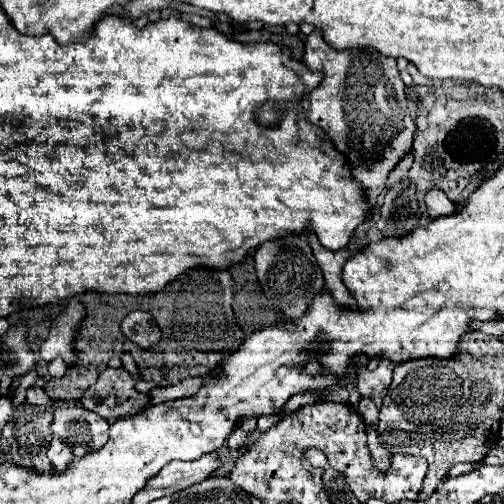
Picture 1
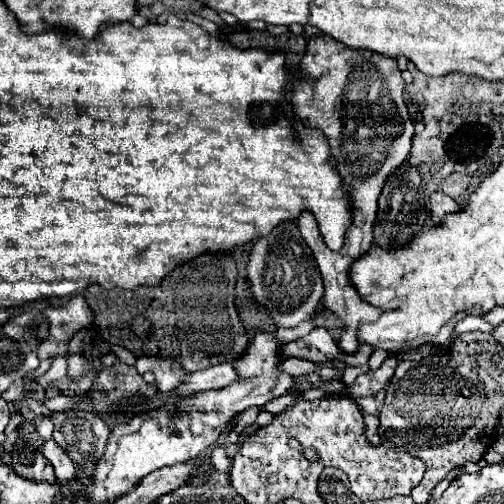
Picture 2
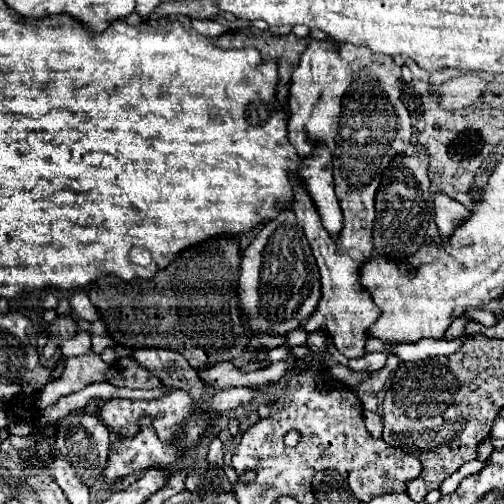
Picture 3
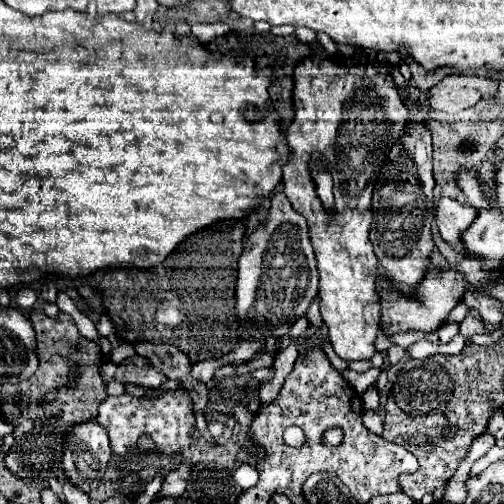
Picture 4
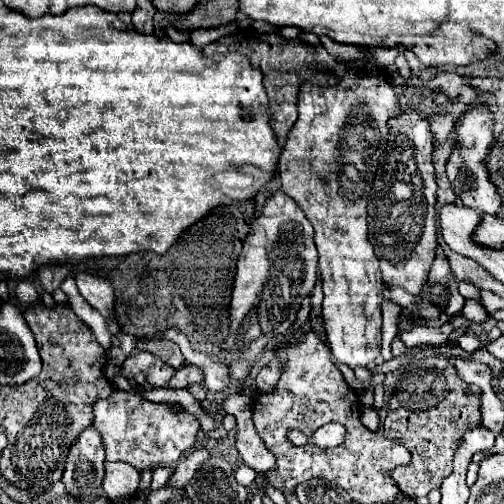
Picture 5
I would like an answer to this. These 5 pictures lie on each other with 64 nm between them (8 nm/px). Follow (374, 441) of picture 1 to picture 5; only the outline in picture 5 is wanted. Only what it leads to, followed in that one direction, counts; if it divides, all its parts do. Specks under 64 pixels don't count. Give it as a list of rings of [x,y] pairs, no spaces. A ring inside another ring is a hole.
[[[364,408],[364,412],[362,412],[360,420],[362,420],[362,424],[364,424],[368,430],[372,430],[372,432],[376,432],[376,430],[378,430],[380,420],[378,420],[378,412],[376,412],[374,408]]]

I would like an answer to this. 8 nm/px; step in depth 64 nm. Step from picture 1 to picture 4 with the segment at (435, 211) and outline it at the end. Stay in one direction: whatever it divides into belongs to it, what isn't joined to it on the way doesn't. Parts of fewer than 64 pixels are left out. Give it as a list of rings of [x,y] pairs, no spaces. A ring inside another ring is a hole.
[[[440,198],[436,206],[436,224],[440,230],[440,236],[444,242],[456,250],[458,254],[466,256],[466,246],[462,240],[464,230],[470,228],[470,224],[476,220],[478,210],[472,206],[458,204],[452,198]]]

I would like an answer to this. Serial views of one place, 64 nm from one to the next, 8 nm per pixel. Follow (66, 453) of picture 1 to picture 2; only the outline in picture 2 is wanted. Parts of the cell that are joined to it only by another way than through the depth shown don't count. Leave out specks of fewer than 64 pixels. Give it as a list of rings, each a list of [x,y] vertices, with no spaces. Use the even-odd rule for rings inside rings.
[[[48,440],[44,444],[44,456],[50,460],[50,464],[54,466],[54,472],[56,472],[56,478],[60,484],[68,486],[76,480],[76,464],[68,458],[68,454],[64,450],[60,450],[58,444],[54,444],[54,440]]]

